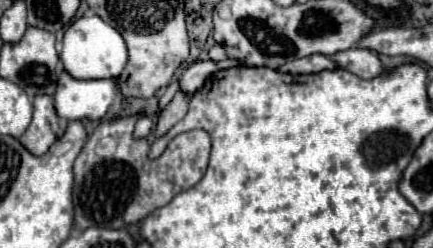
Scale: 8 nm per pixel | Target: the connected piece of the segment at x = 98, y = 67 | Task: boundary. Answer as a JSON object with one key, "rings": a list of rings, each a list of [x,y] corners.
{"rings":[[[82,16],[66,30],[60,60],[64,64],[64,70],[78,80],[118,78],[128,62],[128,48],[120,32],[106,24],[100,16]]]}

